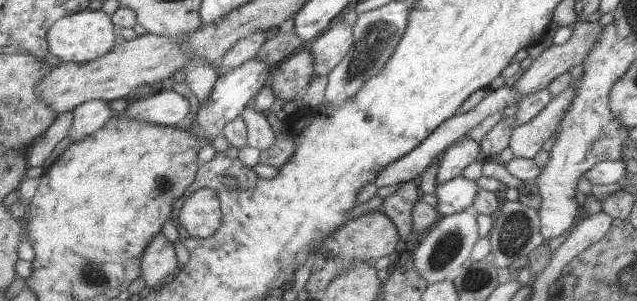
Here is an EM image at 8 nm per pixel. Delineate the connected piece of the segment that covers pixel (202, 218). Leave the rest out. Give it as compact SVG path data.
M199 188L188 196L179 210L179 225L189 236L206 239L219 228L220 203L216 191Z

